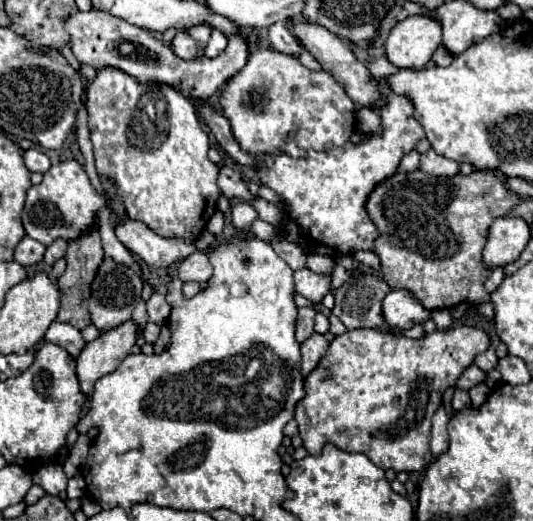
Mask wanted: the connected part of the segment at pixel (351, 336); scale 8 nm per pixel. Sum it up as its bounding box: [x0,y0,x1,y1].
[296,324,490,472]

